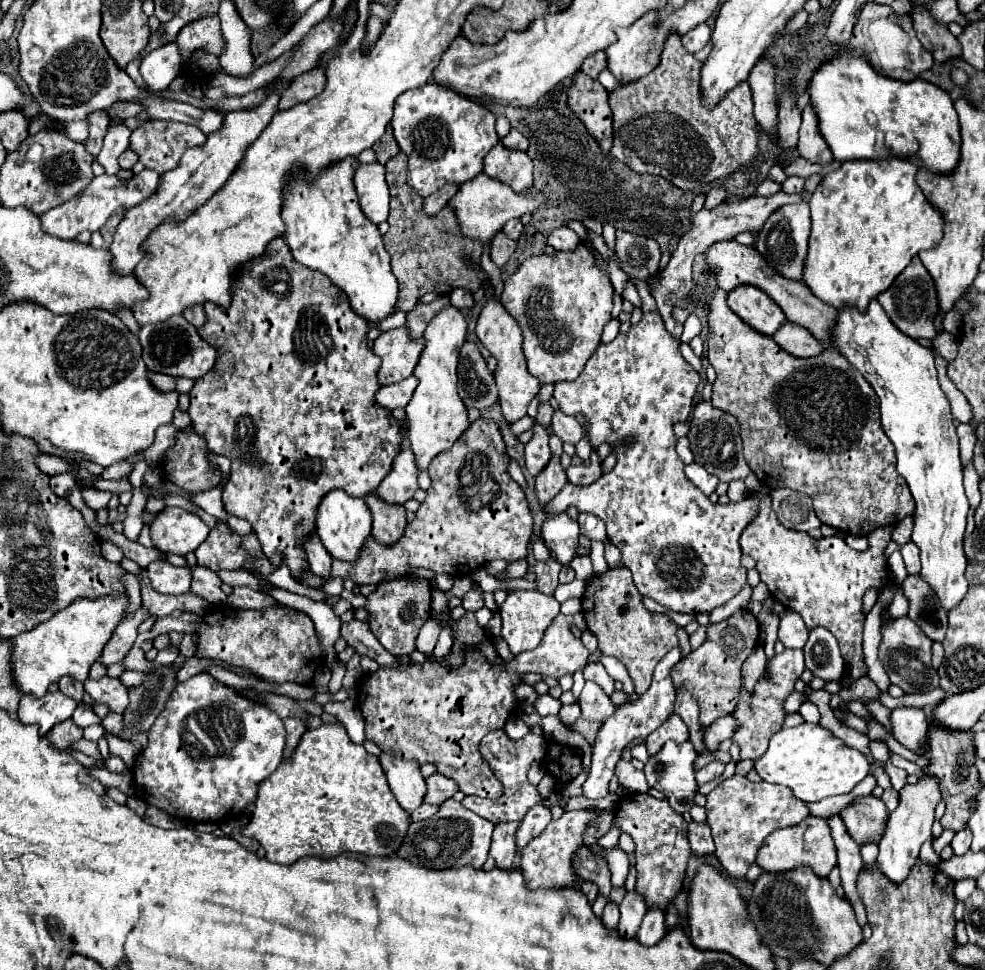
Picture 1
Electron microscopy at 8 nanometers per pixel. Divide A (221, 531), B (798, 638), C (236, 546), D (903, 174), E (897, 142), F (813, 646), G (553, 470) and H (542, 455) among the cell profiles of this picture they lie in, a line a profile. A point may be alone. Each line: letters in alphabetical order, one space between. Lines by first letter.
A C
B
D
E
F
G
H

